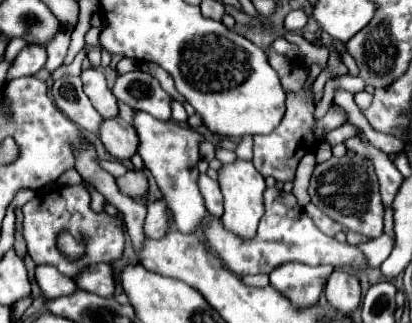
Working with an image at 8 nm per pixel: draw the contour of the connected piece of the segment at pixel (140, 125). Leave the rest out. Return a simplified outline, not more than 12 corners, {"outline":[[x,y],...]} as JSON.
{"outline":[[135,113],[139,155],[181,233],[207,217],[199,141],[179,123]]}

